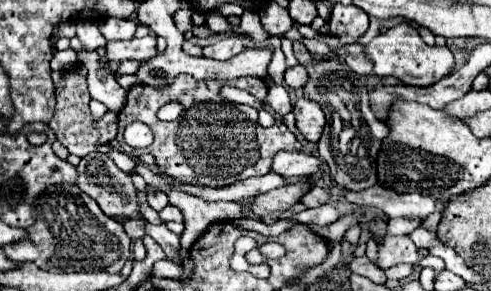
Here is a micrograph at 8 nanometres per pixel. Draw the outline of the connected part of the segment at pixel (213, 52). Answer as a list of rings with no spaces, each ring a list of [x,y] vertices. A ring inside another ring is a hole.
[[[229,33],[225,37],[221,37],[215,45],[209,45],[203,49],[203,55],[209,59],[217,59],[217,61],[227,61],[229,57],[235,57],[237,53],[241,53],[243,47],[243,37],[237,33]]]

